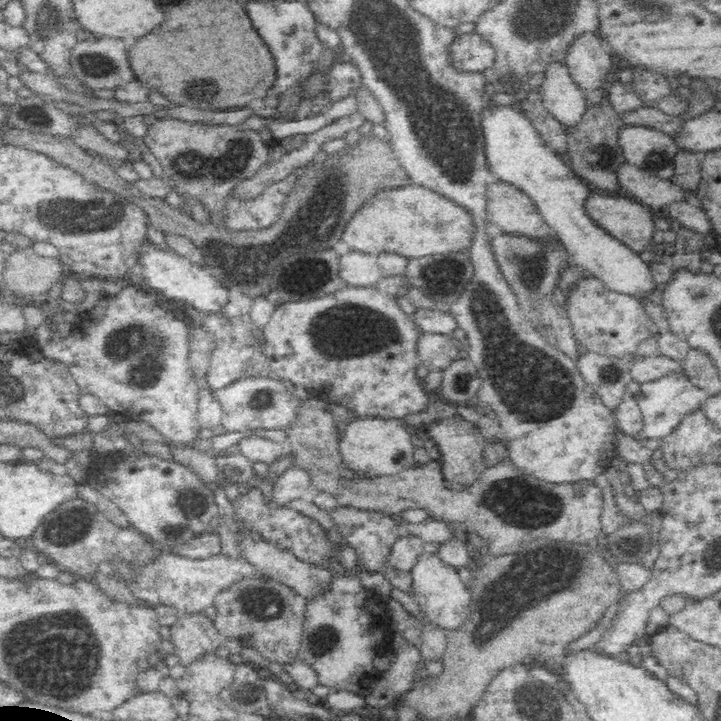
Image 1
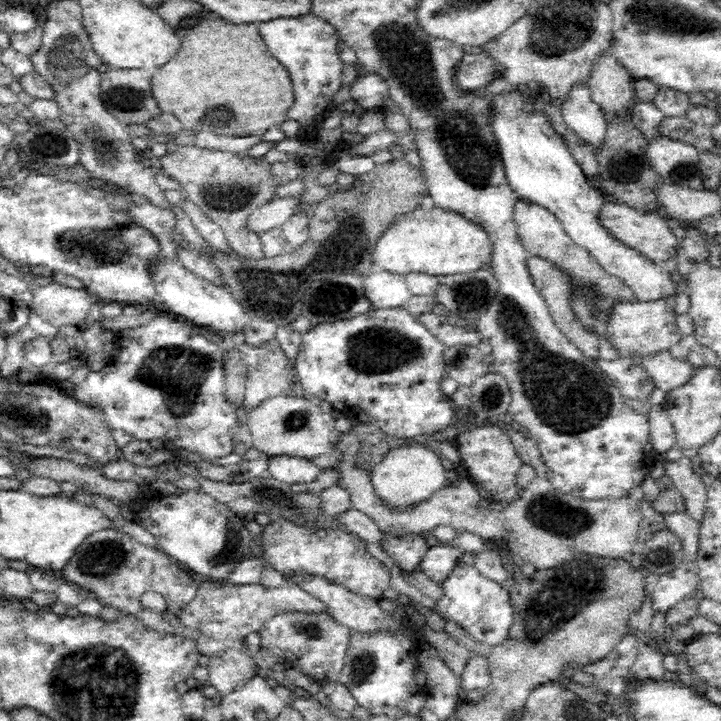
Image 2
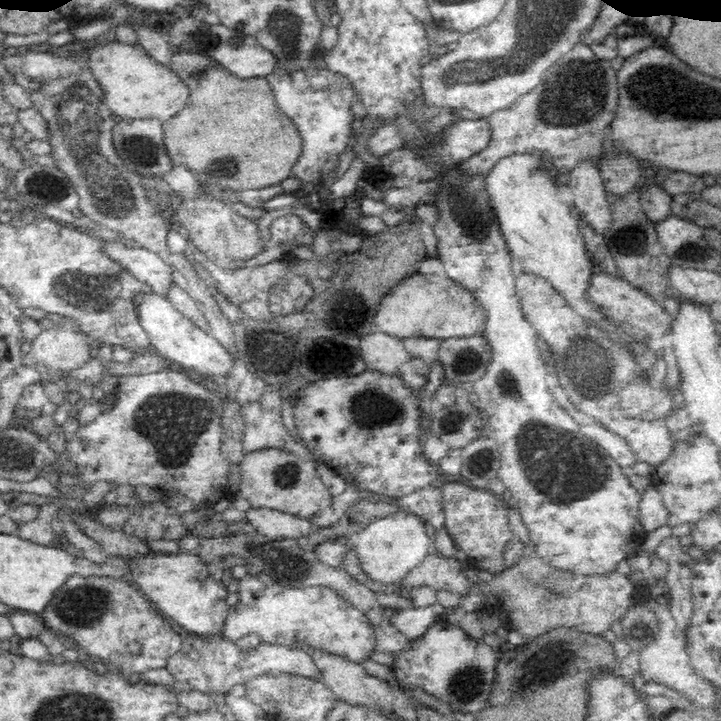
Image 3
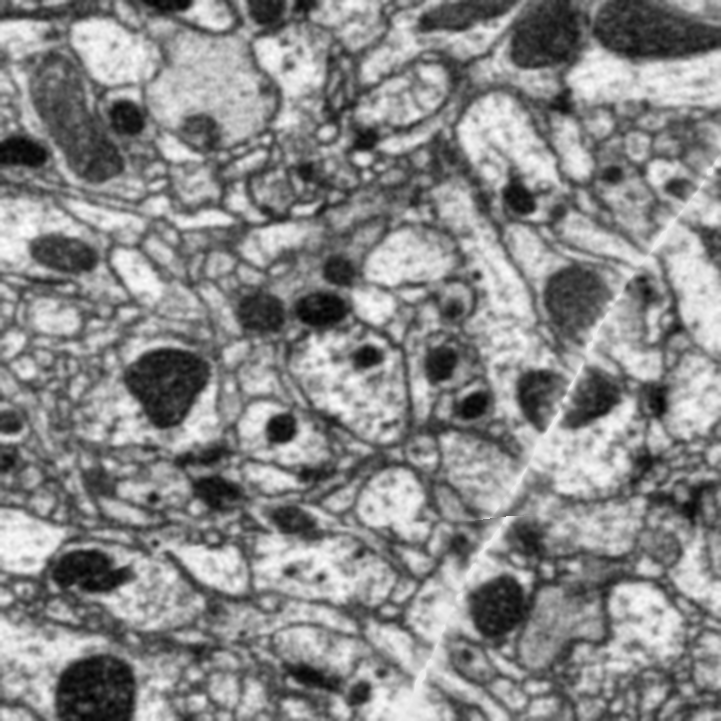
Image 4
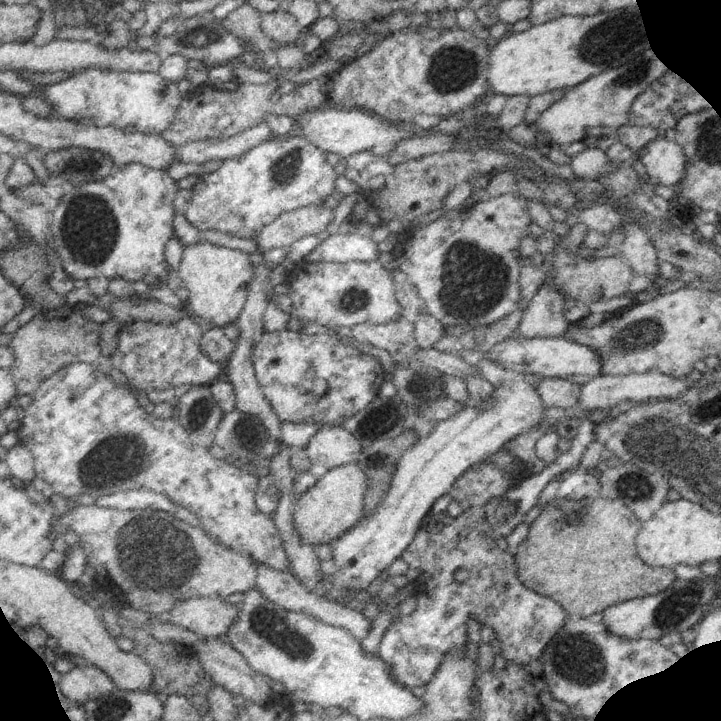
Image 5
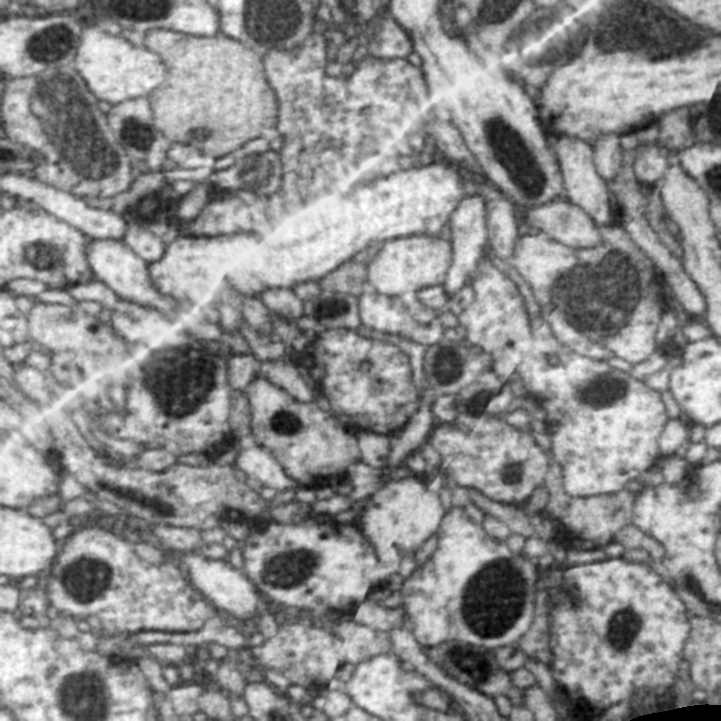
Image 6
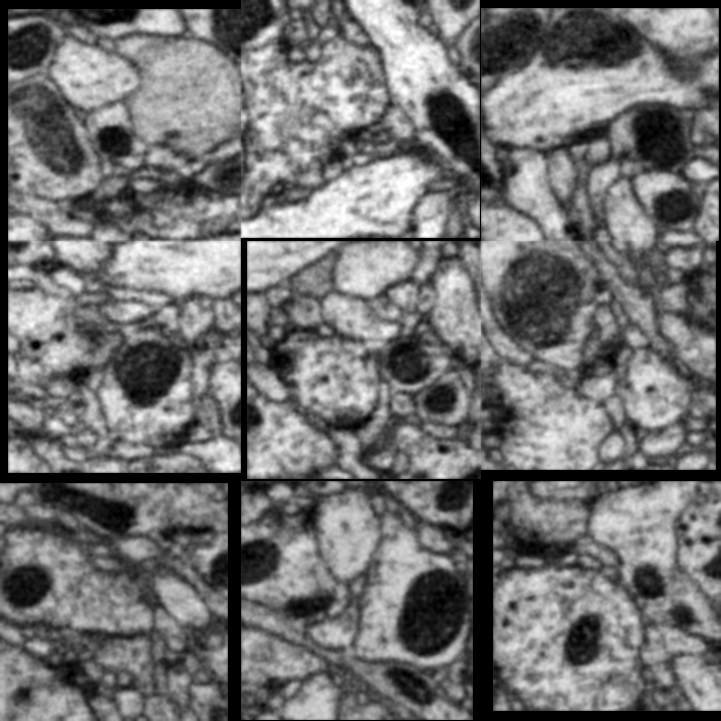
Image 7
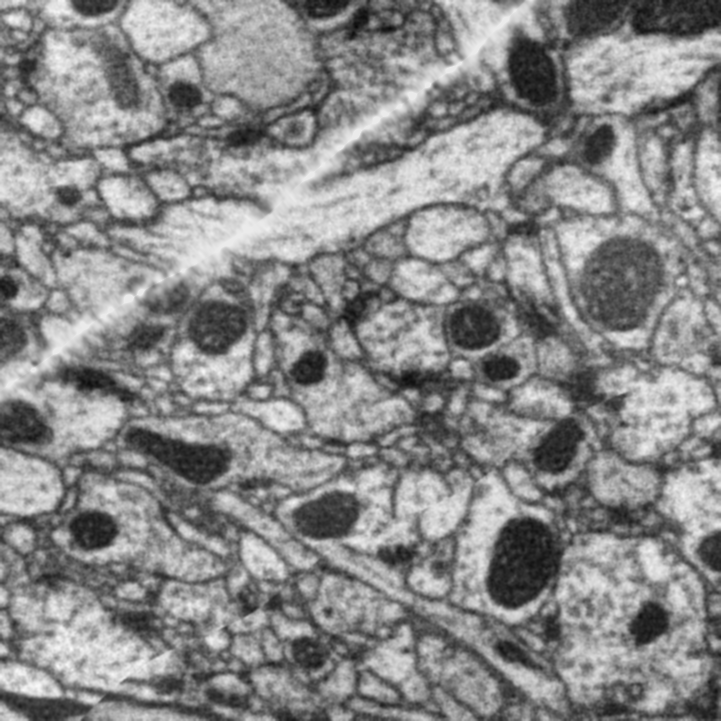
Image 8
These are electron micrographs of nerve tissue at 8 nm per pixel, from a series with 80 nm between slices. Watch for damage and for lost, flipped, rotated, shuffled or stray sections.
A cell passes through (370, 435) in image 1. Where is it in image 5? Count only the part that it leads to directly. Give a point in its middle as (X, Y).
(217, 278)

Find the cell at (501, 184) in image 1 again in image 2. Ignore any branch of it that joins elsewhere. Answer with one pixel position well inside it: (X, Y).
(541, 233)

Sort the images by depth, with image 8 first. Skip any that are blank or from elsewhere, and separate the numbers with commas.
8, 7, 6, 5, 4, 3, 2, 1

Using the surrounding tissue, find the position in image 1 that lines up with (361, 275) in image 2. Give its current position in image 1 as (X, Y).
(333, 255)

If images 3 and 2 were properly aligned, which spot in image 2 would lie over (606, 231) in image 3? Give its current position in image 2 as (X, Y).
(601, 160)

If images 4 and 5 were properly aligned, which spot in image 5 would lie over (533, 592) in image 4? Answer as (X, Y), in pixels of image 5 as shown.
(65, 258)

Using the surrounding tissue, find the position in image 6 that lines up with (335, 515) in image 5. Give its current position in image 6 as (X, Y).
(415, 248)

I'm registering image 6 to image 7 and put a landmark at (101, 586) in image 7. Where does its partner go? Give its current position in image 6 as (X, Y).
(154, 584)

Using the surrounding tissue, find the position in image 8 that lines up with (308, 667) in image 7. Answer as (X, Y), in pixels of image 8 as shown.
(396, 612)

